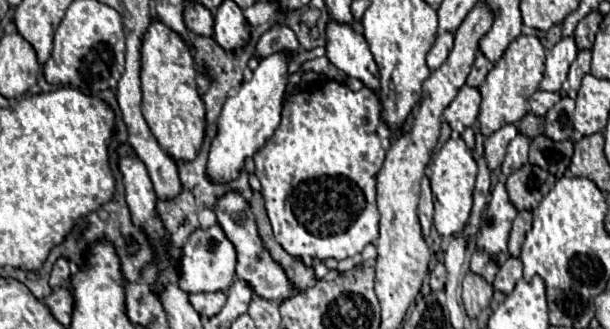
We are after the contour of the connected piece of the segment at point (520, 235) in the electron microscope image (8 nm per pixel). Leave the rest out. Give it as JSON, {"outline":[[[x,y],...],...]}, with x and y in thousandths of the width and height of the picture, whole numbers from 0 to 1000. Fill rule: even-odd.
{"outline":[[[849,644],[843,681],[839,681],[839,705],[836,705],[836,736],[833,736],[833,754],[836,754],[836,778],[849,784],[852,778],[852,754],[856,754],[856,736],[866,711],[866,699],[872,693],[872,644]]]}

